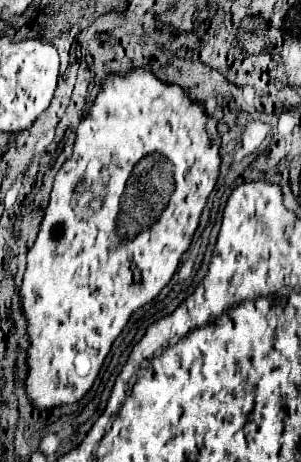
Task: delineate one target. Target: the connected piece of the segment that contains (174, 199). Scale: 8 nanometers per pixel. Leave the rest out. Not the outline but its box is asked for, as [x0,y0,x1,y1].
[19,68,221,414]

